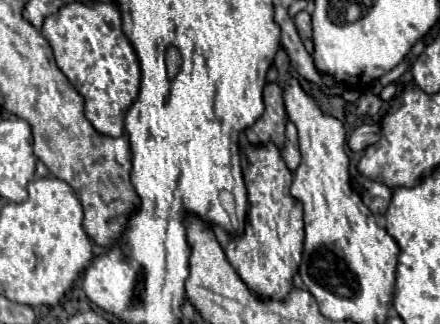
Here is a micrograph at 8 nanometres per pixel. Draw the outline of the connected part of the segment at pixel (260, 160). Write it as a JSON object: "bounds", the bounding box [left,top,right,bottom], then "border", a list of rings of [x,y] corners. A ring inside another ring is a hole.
{"bounds":[225,142,301,300],"border":[[[273,142],[263,146],[247,146],[245,156],[249,160],[249,168],[245,172],[245,186],[249,194],[247,226],[241,236],[231,238],[227,242],[225,256],[251,292],[255,292],[261,298],[283,300],[293,290],[293,278],[301,264],[301,202],[289,196],[289,184],[293,176],[285,166],[279,148]]]}

